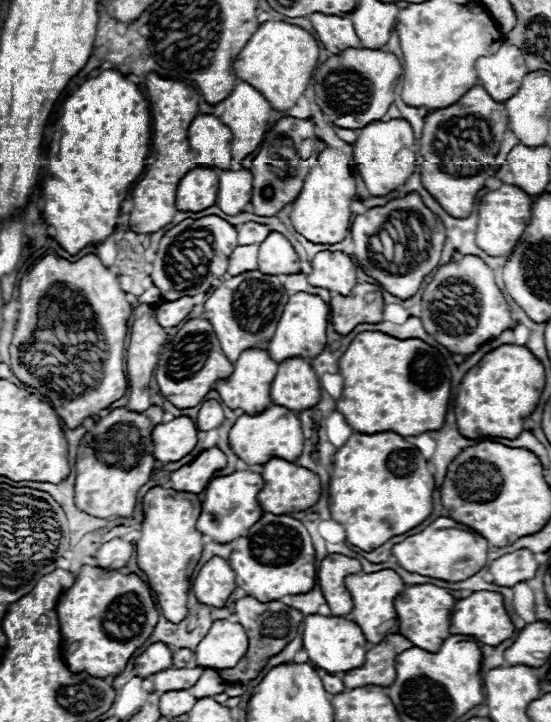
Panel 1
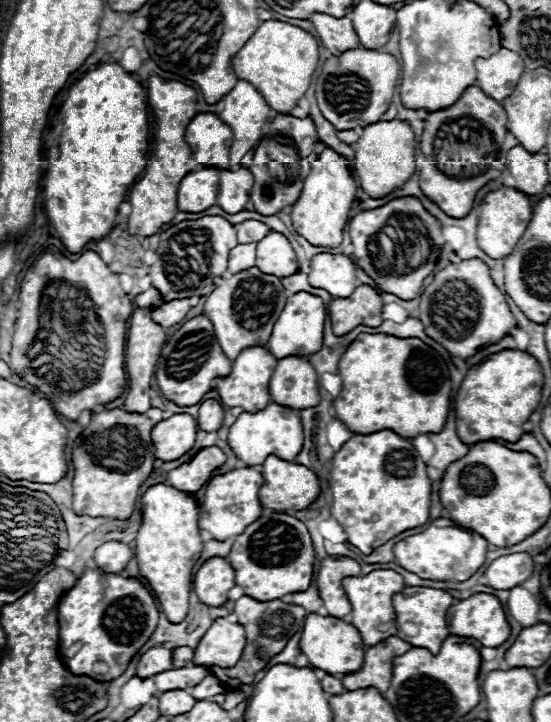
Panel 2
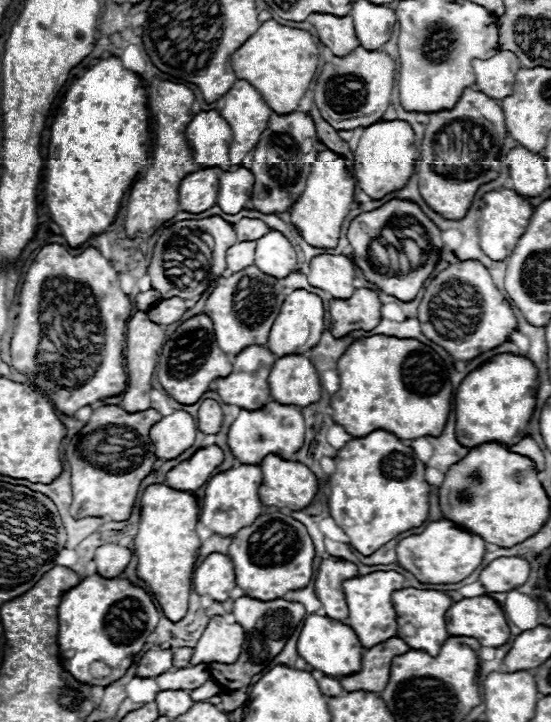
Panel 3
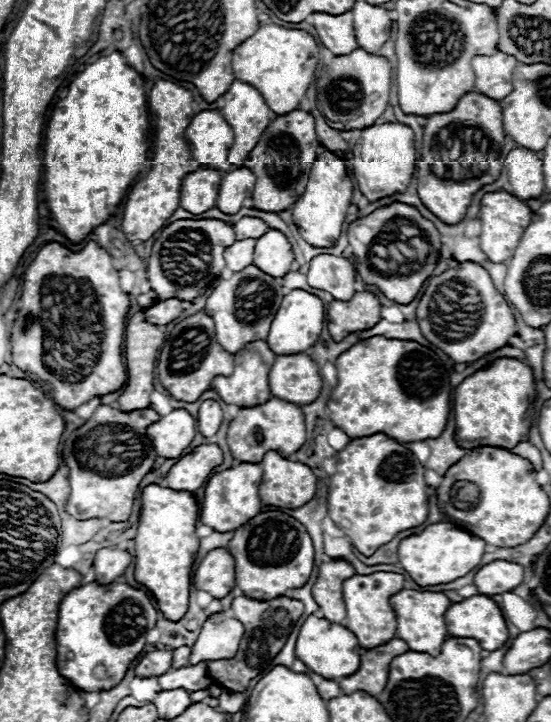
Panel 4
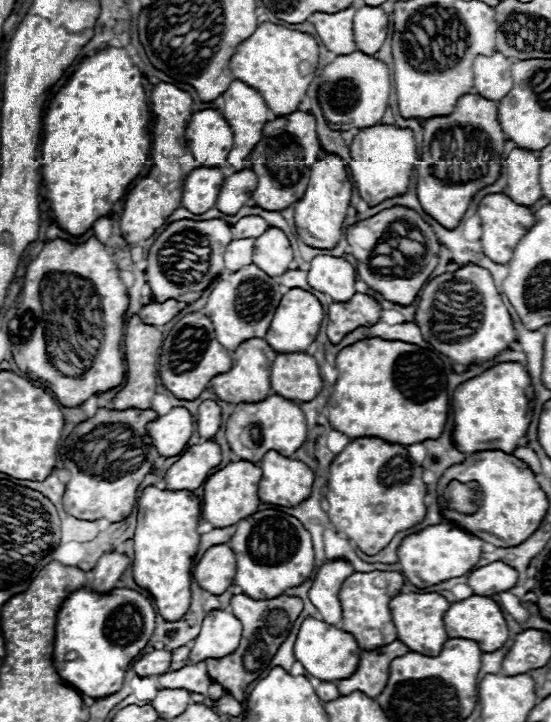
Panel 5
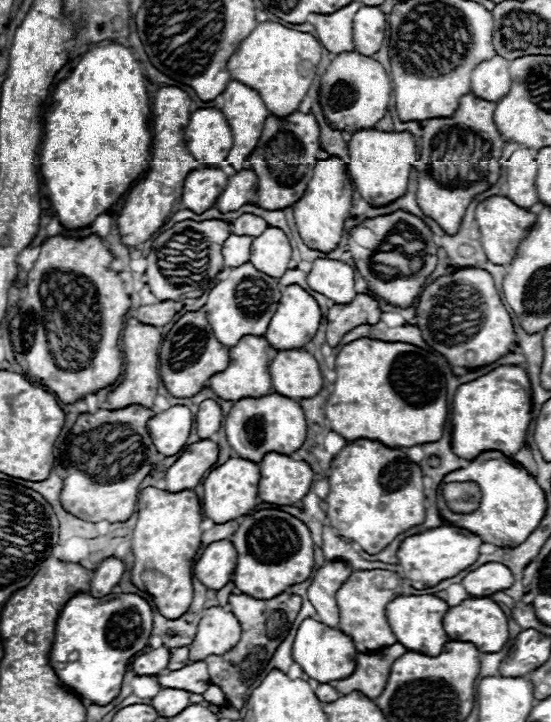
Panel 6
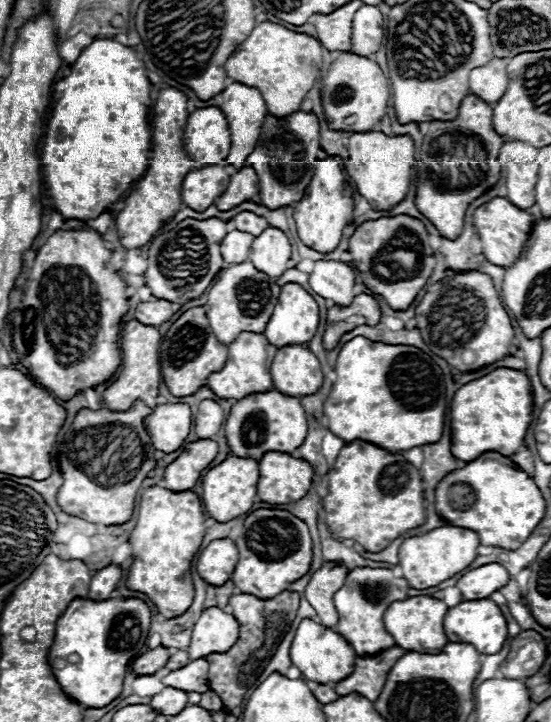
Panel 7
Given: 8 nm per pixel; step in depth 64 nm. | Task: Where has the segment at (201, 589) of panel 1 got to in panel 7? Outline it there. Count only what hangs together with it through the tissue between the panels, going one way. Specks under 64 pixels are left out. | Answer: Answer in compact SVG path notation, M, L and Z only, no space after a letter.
M212 540L196 560L196 572L212 586L222 586L230 580L238 562L238 550L232 540Z

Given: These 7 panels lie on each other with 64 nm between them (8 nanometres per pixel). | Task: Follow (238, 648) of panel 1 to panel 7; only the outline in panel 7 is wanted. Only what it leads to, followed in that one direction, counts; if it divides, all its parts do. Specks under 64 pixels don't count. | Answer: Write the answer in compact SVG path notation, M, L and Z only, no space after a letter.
M212 606L206 608L192 634L192 642L186 648L190 658L204 658L214 652L226 652L230 650L240 636L238 630L238 620L232 614L226 614L224 610Z

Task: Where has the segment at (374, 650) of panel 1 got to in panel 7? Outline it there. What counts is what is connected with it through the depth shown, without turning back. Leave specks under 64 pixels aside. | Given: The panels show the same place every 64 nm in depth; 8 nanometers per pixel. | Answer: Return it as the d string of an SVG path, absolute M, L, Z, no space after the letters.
M392 646L378 654L356 656L354 672L348 678L336 682L334 690L338 690L340 696L358 692L358 694L370 698L370 702L374 702L386 684L386 676L390 672L390 668L394 666L394 662L398 658L402 658L402 654L406 654L404 648Z

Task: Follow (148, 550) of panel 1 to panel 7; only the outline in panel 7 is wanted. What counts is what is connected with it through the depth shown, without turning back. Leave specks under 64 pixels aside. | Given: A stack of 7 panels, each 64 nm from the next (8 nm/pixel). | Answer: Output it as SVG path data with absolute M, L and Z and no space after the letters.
M150 486L140 496L138 522L130 534L134 562L126 586L144 592L164 618L176 618L190 608L194 586L190 566L204 538L204 512L198 494L192 490L170 492L160 486Z

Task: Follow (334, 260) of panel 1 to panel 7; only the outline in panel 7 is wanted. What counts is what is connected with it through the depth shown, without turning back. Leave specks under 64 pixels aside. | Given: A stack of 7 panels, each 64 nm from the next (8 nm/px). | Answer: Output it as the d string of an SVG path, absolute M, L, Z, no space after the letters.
M316 260L314 270L308 278L310 288L334 304L348 306L354 298L356 272L346 262L338 260Z

